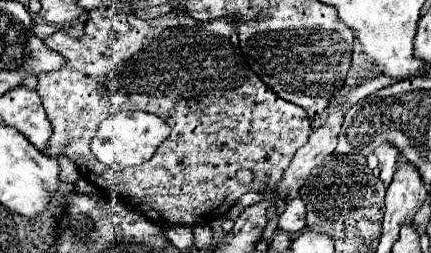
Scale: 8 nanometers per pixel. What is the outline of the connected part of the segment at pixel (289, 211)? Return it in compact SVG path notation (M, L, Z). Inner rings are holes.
M289 198L279 216L279 228L285 232L299 232L305 228L305 204L301 198Z

